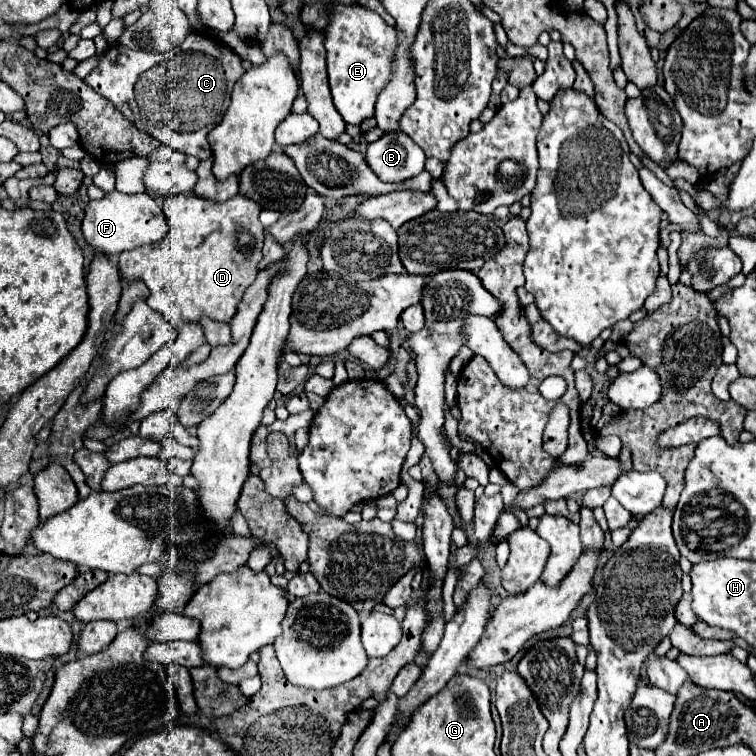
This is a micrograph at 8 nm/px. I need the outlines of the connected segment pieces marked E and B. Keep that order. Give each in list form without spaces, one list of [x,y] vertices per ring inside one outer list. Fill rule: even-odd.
[[[327,3],[329,25],[325,27],[327,73],[333,103],[345,123],[359,125],[375,111],[375,97],[391,77],[391,57],[395,55],[395,27],[389,27],[379,13],[361,5]]]
[[[383,133],[377,141],[369,143],[365,159],[367,159],[369,167],[379,175],[379,179],[397,183],[397,181],[405,181],[405,179],[419,175],[425,167],[427,157],[423,153],[423,149],[419,149],[419,145],[415,145],[415,141],[411,141],[411,137],[407,137],[405,133]]]

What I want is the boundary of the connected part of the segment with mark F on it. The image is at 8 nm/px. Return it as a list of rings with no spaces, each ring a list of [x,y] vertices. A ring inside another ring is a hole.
[[[113,190],[106,193],[103,199],[87,203],[81,231],[95,253],[103,253],[115,259],[119,253],[137,249],[139,245],[159,243],[167,235],[167,221],[163,207],[151,195],[147,193],[129,195]]]

